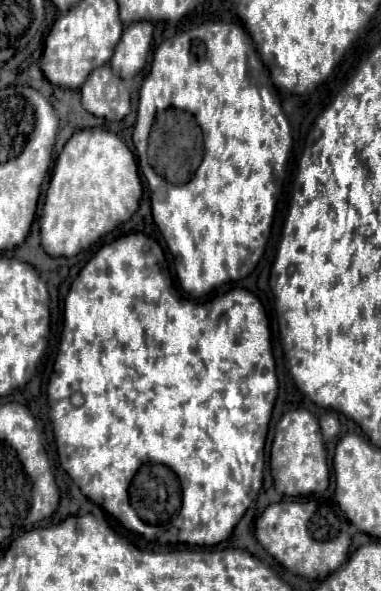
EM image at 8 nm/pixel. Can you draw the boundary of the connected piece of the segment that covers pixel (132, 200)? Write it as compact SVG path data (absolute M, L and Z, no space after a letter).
M81 129L73 133L73 137L65 143L57 163L53 167L53 175L49 181L49 189L45 193L43 217L41 225L41 247L51 257L75 257L79 251L95 243L105 233L111 233L119 223L127 221L137 209L141 201L141 179L137 173L137 163L131 149L115 135L105 129Z

